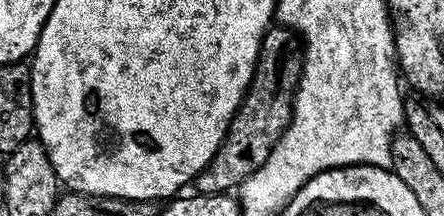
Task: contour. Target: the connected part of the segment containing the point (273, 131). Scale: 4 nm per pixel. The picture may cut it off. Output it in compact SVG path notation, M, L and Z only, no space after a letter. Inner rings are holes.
M279 23L265 29L248 92L232 116L218 151L196 176L194 188L197 194L239 190L240 184L254 171L258 171L266 159L270 159L270 151L274 151L278 139L282 139L288 124L292 122L292 103L296 99L296 89L300 86L303 70L304 42L300 34Z

